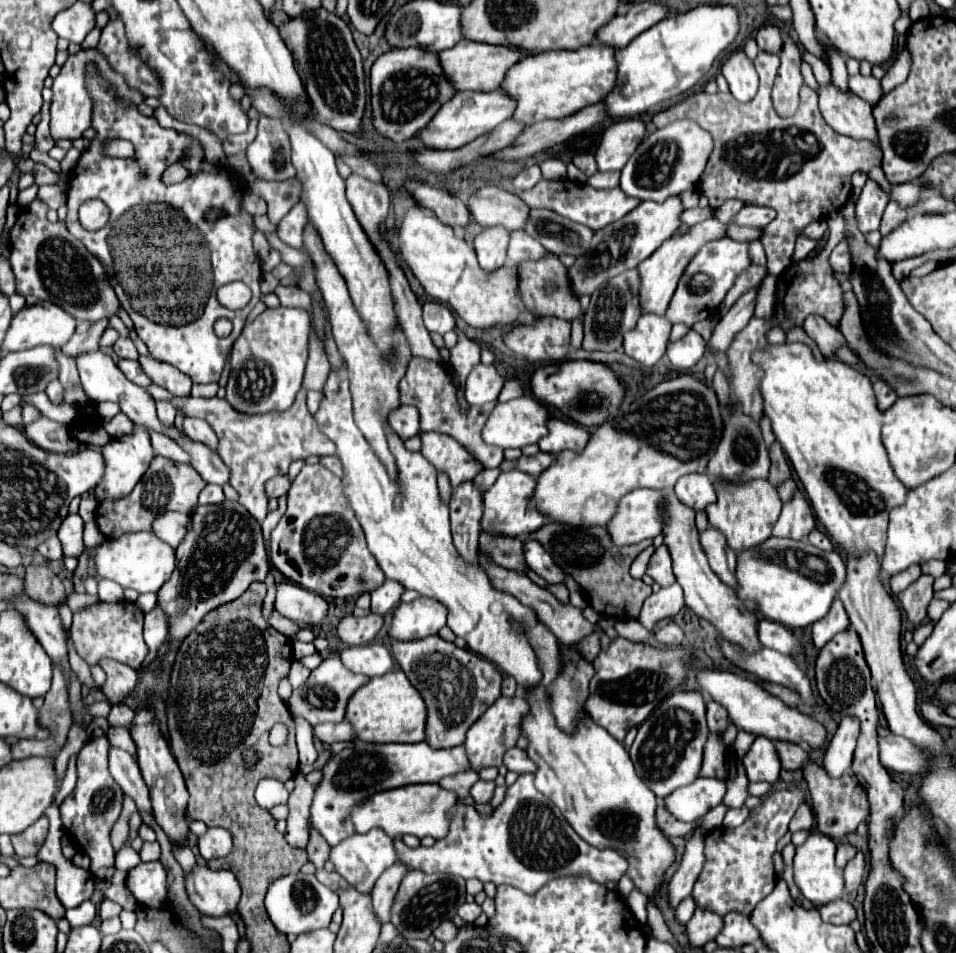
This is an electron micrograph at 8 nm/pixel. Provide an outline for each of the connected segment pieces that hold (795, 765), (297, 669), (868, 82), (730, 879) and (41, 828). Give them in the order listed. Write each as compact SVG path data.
M774 742L774 746L778 750L782 768L786 768L786 770L798 770L810 758L810 754L794 742Z
M298 660L292 662L292 668L290 668L290 674L288 674L288 680L292 684L292 688L298 688L300 684L304 684L310 676L310 670L306 666L302 666Z
M856 74L856 76L850 76L848 78L848 86L850 90L866 100L866 102L872 102L872 106L882 98L882 88L880 88L880 80L876 80L874 76L862 76L862 74Z
M798 786L792 788L792 790L776 790L776 792L770 792L760 802L760 806L750 810L750 814L748 814L748 818L746 818L746 822L742 826L738 826L738 828L720 826L720 832L718 832L718 828L708 832L706 848L704 848L706 862L704 862L704 868L702 868L700 876L698 876L698 880L694 884L694 892L692 892L692 898L694 898L696 906L702 908L702 910L710 910L714 914L720 914L720 916L726 916L728 912L738 912L738 914L750 916L752 910L756 908L756 904L760 900L764 900L776 886L776 870L774 870L772 856L776 854L778 840L788 832L790 820L794 818L796 810L804 802L806 802L806 794Z
M42 816L36 824L32 824L22 834L12 836L12 846L18 856L36 856L40 846L44 844L48 836L48 818Z

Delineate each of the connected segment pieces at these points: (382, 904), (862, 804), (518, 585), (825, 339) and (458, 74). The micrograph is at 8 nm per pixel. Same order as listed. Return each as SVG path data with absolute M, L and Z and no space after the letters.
M400 864L400 866L392 866L392 870L386 870L376 880L376 890L372 890L372 906L380 924L390 922L392 904L394 904L394 898L396 898L396 892L404 874L406 874L406 866Z
M808 760L804 764L802 772L804 772L804 780L810 790L812 808L816 814L816 828L820 832L828 834L830 838L842 838L842 836L854 832L858 828L858 824L868 822L868 818L870 818L868 796L866 796L866 790L860 786L860 782L852 774L832 780L832 778L828 778L828 774L824 774L824 768L818 766L814 760Z
M484 564L482 568L484 568L484 572L488 574L488 578L490 578L490 582L492 582L492 586L494 586L496 590L506 592L506 594L514 596L518 602L522 602L524 606L532 608L532 610L538 614L538 618L540 618L544 624L548 624L548 628L558 636L558 640L560 640L562 644L574 644L574 642L582 640L584 636L592 634L594 626L582 616L582 610L580 610L580 608L566 606L566 604L558 602L558 600L552 596L552 592L548 592L546 588L536 586L536 584L534 584L528 576L524 576L522 572L506 570L506 568L498 566L498 564Z
M808 316L804 320L802 328L818 344L818 348L824 356L832 356L834 350L840 344L844 344L844 338L840 338L840 330L836 330L836 326L828 324L822 316Z
M460 42L454 48L448 48L440 52L440 62L444 62L444 70L452 74L452 82L456 82L456 90L482 90L482 92L492 92L498 90L500 84L506 78L506 72L518 64L526 54L516 48L506 48L506 46L492 46L484 42Z

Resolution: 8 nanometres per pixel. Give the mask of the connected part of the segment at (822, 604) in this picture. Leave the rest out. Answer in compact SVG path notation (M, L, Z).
M772 536L768 542L756 546L756 550L746 550L738 556L736 578L738 598L754 598L764 618L790 628L804 628L828 614L846 582L846 562L836 550L820 550L808 540L796 542Z

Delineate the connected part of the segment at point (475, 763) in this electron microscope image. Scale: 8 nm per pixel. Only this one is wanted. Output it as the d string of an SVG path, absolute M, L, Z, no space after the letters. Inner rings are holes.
M500 696L494 706L490 706L480 720L476 720L470 730L466 732L466 742L464 742L464 748L466 748L466 756L468 756L468 762L472 766L472 770L482 770L482 768L488 768L488 766L502 766L502 756L508 748L516 746L516 740L518 736L522 734L520 730L520 720L522 716L528 712L528 704L524 702L522 696L512 696L512 698L506 698L506 696Z

